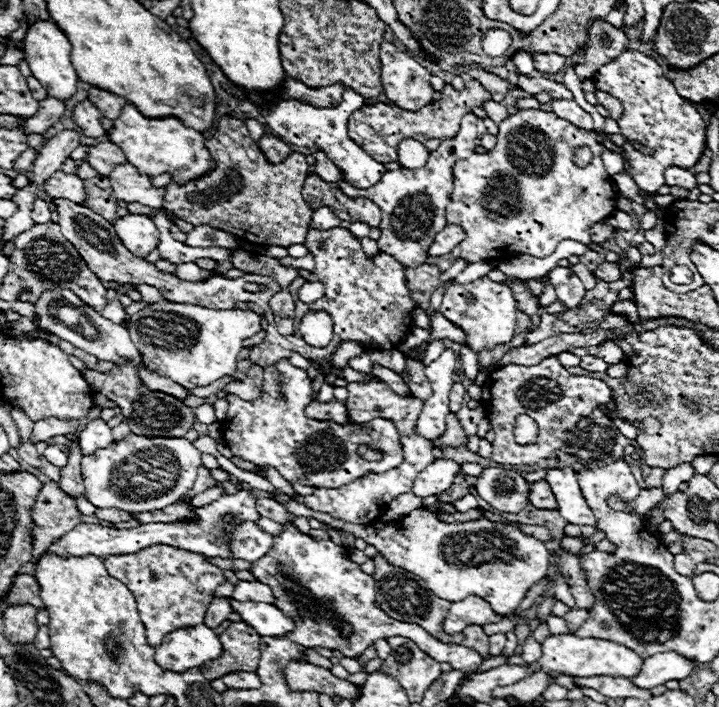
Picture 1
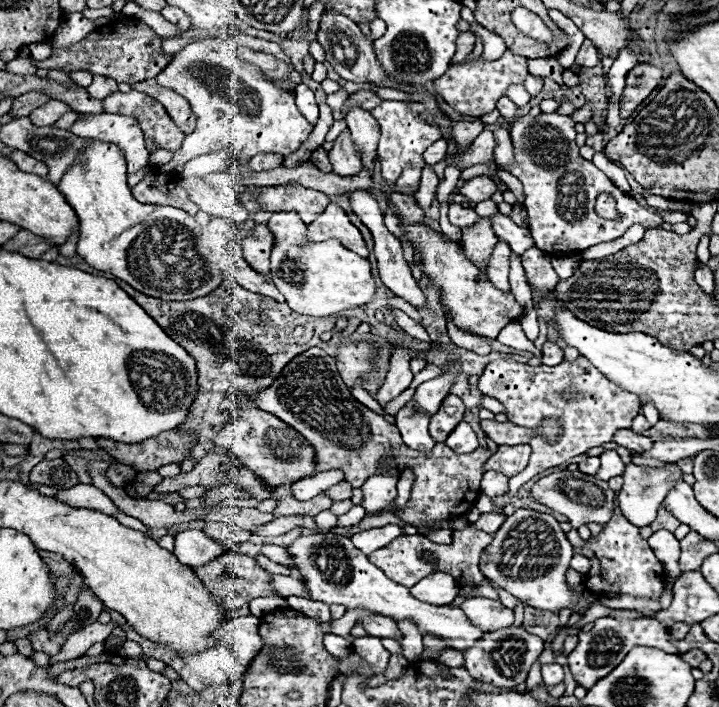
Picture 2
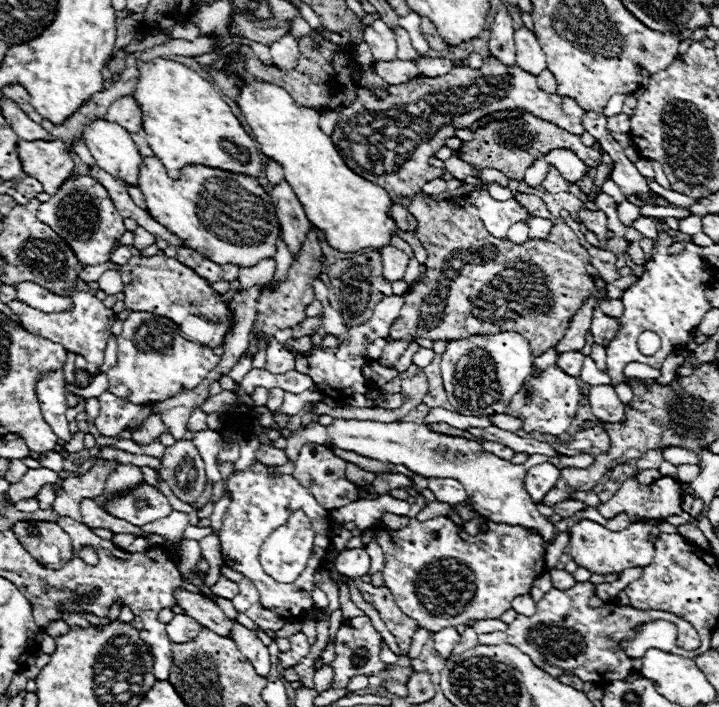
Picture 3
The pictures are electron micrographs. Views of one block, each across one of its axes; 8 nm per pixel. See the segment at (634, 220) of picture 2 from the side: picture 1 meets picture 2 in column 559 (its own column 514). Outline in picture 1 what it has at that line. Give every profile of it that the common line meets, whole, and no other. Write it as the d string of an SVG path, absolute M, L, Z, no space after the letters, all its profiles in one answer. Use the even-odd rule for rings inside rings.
M520 110L502 120L498 128L496 148L486 154L474 154L468 160L458 160L452 172L454 190L446 208L446 220L448 224L458 224L466 230L466 238L460 242L460 256L470 262L500 258L504 254L544 258L550 256L562 240L590 244L590 226L602 222L616 210L616 194L602 164L604 144L598 142L596 132L580 130L572 122L544 110ZM582 144L588 144L594 150L594 162L584 170L572 164L572 152Z

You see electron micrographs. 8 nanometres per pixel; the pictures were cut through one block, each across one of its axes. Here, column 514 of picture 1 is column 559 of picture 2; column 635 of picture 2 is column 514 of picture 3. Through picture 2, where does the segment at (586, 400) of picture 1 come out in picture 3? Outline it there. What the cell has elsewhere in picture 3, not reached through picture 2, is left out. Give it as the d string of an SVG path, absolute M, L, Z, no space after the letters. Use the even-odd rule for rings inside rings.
M556 364L548 366L546 370L542 370L538 376L530 374L524 384L522 390L512 396L506 414L520 418L522 420L522 430L524 432L542 432L542 434L552 434L552 436L560 436L564 434L564 430L568 430L574 414L576 414L576 406L580 402L580 386L578 380L574 376L568 376L562 368L558 368ZM526 390L532 390L532 400L526 404Z

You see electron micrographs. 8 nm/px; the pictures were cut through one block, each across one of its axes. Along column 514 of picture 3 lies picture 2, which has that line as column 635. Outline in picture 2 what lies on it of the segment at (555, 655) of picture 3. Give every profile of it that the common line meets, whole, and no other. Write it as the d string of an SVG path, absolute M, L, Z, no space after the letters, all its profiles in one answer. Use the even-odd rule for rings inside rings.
M604 616L594 620L594 628L590 632L580 632L578 634L578 644L568 656L568 666L574 674L574 680L578 686L584 686L590 690L602 676L608 676L630 652L634 646L646 646L646 648L664 648L664 652L678 652L678 648L670 642L668 638L668 628L660 624L656 618L640 618L640 620L630 620L630 622L620 622L612 616Z

